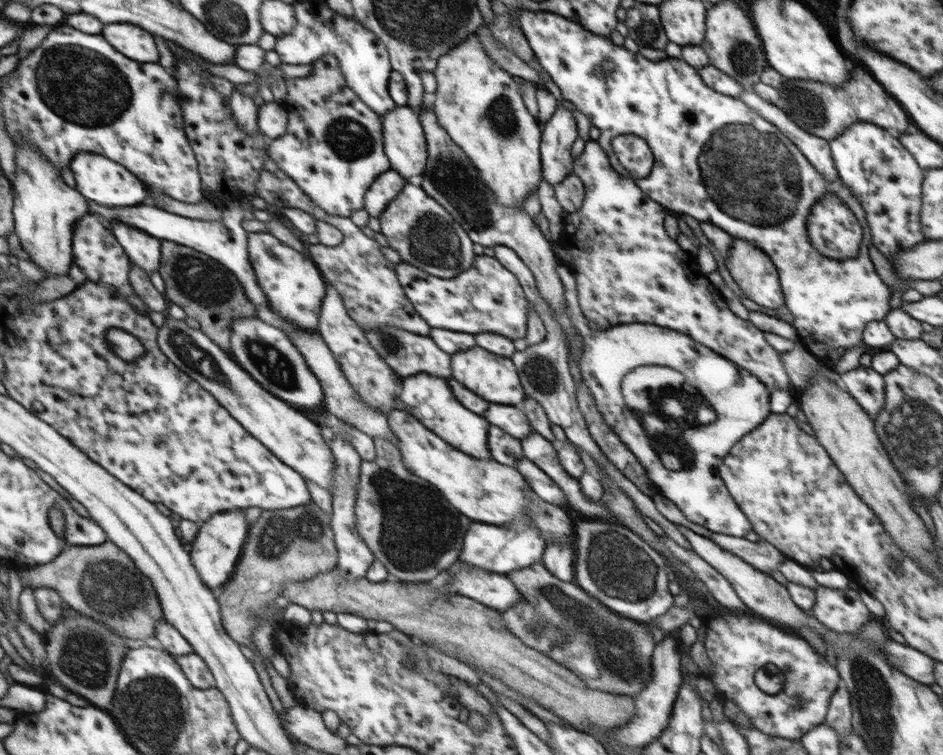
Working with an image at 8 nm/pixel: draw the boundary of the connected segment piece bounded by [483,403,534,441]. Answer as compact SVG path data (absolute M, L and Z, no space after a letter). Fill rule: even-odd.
M490 403L483 412L483 417L492 425L501 428L519 441L529 437L534 431L526 413L517 406Z

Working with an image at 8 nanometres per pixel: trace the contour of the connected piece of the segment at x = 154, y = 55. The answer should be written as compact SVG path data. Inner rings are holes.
M106 24L101 30L102 36L118 48L118 52L126 52L132 60L138 62L158 63L158 50L152 34L134 26L134 24Z

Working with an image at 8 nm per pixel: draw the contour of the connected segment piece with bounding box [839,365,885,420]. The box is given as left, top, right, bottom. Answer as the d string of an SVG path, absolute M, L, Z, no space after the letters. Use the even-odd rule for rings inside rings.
M859 366L840 373L846 390L856 402L871 416L872 420L882 412L885 401L885 382L883 375L872 367Z

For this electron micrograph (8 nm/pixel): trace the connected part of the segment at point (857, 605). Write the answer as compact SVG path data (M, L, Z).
M818 586L812 614L824 627L838 633L857 634L873 616L865 606L860 594L846 590Z

